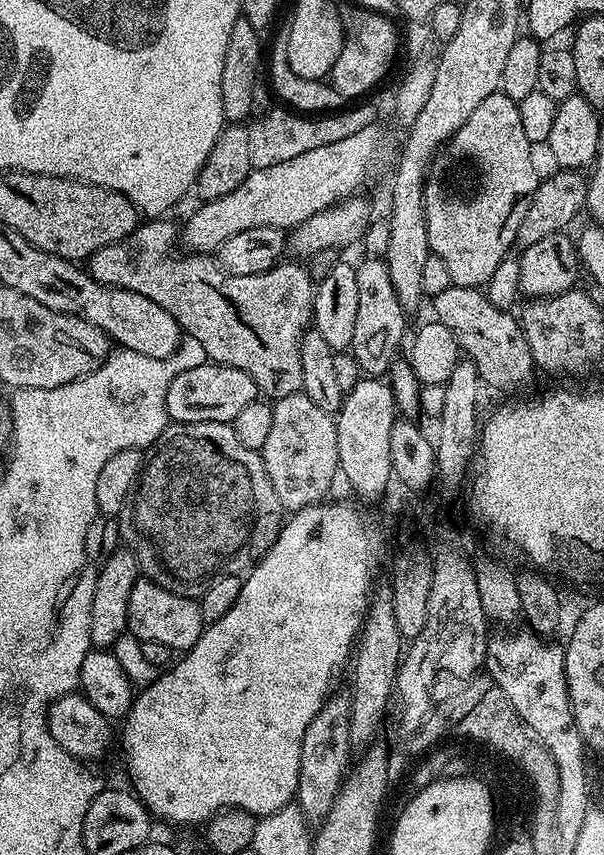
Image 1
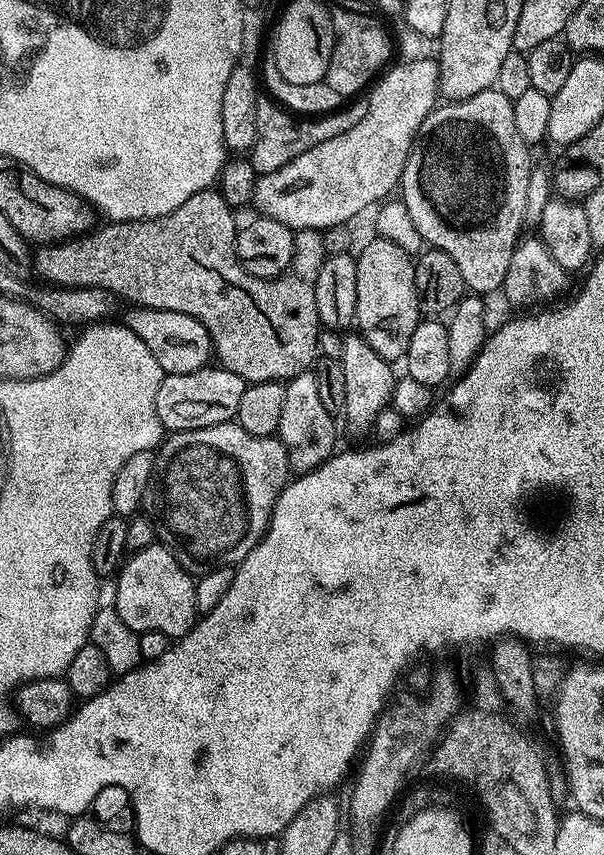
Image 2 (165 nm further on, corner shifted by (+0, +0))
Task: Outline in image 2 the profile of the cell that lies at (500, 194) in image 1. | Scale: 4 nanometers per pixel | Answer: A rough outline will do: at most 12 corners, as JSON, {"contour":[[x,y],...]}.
{"contour":[[506,94],[441,103],[398,196],[499,293],[534,171]]}

